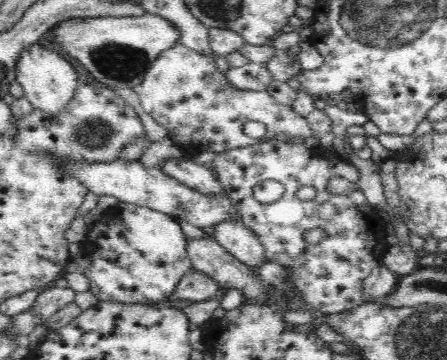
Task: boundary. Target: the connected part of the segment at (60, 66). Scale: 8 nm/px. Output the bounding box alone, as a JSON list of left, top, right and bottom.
[16,41,81,115]

